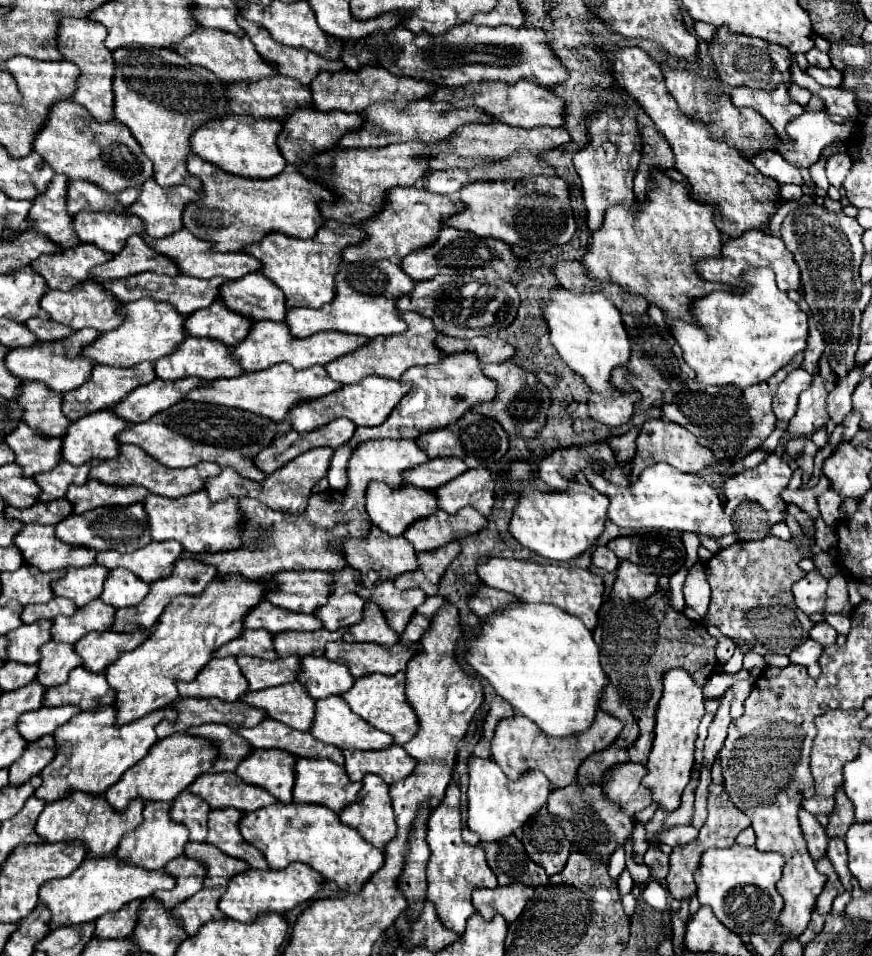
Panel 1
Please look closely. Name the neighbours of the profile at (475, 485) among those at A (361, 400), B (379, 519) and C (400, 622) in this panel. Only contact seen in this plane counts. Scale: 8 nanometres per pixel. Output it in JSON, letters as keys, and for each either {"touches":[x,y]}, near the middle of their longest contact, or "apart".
{"A":"apart","B":{"touches":[437,499]},"C":"apart"}

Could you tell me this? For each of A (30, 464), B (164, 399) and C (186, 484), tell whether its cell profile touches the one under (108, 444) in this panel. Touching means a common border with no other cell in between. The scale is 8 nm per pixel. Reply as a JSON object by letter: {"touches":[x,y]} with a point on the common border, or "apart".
{"A":{"touches":[61,448]},"B":{"touches":[119,415]},"C":{"touches":[114,457]}}

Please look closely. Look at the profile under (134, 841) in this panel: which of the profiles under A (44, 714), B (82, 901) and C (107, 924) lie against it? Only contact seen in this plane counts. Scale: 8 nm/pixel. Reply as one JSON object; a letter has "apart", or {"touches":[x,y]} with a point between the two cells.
{"A":"apart","B":{"touches":[136,863]},"C":"apart"}

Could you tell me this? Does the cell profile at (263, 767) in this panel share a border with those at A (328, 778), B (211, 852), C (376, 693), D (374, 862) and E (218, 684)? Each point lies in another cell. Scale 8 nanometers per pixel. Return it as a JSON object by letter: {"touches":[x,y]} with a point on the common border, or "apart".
{"A":{"touches":[294,781]},"B":"apart","C":"apart","D":{"touches":[285,803]},"E":"apart"}

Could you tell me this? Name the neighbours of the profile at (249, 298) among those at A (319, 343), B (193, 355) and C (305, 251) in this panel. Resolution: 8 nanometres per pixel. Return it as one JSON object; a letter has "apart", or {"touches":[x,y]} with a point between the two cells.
{"A":{"touches":[270,320]},"B":"apart","C":{"touches":[277,287]}}

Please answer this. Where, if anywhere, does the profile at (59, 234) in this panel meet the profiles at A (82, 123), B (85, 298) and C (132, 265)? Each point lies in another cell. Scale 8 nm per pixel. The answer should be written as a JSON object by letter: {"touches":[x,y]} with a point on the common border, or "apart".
{"A":{"touches":[64,175]},"B":"apart","C":"apart"}

